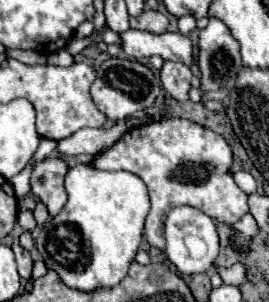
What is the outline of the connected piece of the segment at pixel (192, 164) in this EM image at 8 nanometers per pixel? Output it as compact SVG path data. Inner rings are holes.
M168 118L130 128L108 150L96 154L90 166L98 170L126 170L142 178L148 186L152 204L144 224L144 238L150 246L160 250L164 250L166 216L176 206L192 206L202 212L208 210L214 220L226 226L232 226L248 214L246 194L236 186L230 174L232 148L220 134L190 120Z

